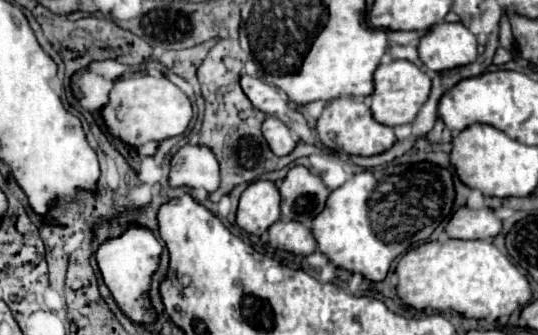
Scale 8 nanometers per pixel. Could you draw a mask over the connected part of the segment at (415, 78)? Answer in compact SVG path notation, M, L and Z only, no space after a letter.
M393 60L377 68L377 72L373 74L373 86L375 90L371 94L371 114L377 122L393 128L399 124L411 124L417 118L417 112L421 110L421 106L429 96L431 80L415 64L407 60Z

